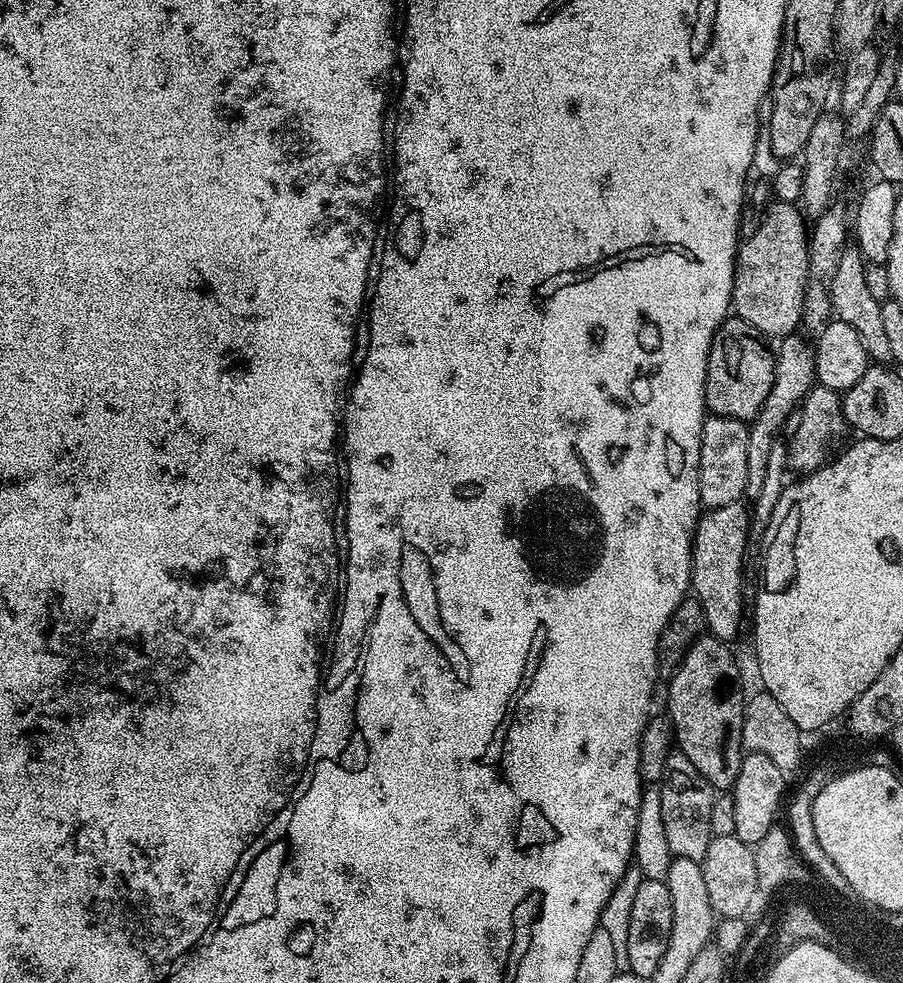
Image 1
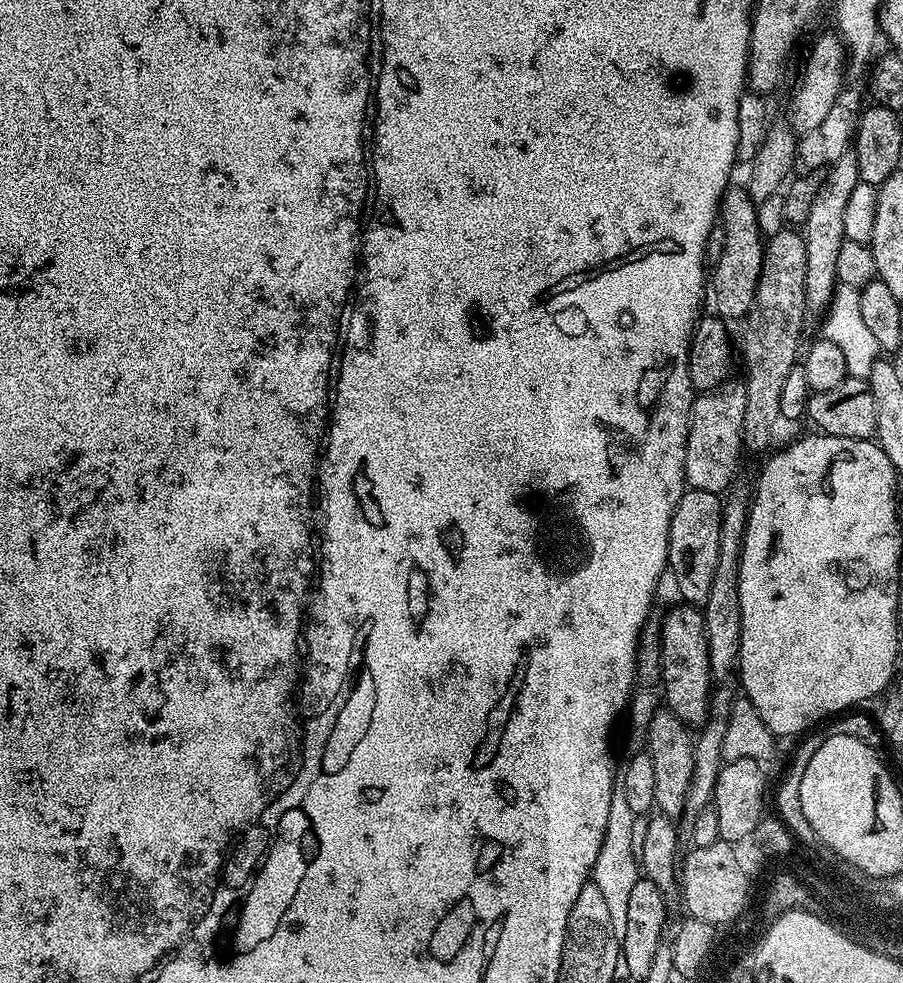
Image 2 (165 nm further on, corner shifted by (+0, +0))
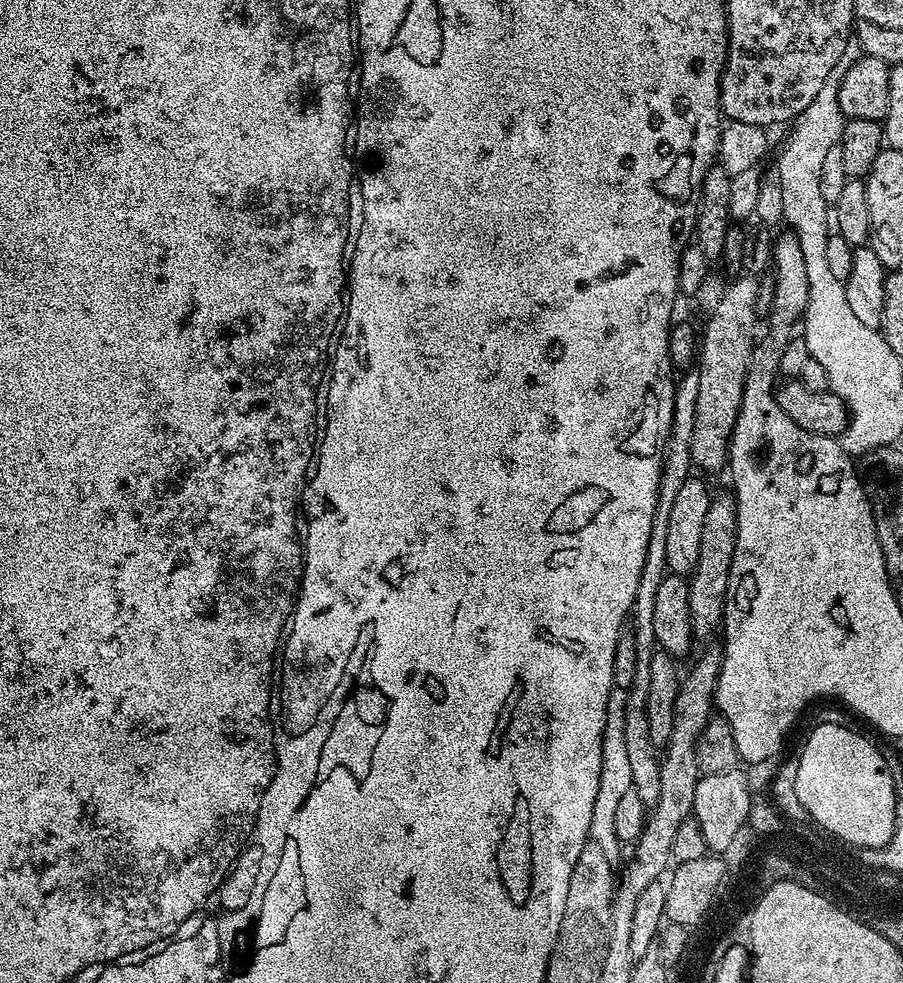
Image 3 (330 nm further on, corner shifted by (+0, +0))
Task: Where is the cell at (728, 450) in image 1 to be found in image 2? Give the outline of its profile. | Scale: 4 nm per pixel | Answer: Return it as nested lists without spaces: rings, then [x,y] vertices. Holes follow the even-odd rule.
[[[725,382],[719,388],[701,392],[692,401],[692,417],[688,423],[684,479],[688,488],[724,494],[733,487],[736,466],[744,448],[742,422],[746,418],[746,390],[743,383]]]

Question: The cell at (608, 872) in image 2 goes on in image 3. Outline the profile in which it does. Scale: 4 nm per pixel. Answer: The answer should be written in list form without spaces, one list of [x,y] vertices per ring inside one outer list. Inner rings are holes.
[[[613,687],[607,698],[606,724],[603,730],[602,764],[599,766],[599,782],[594,809],[590,816],[589,841],[599,848],[600,852],[611,861],[617,861],[622,849],[622,843],[618,839],[614,825],[615,811],[624,792],[632,789],[630,761],[627,760],[625,738],[623,737],[623,723],[625,721],[625,704],[627,691],[623,688]]]

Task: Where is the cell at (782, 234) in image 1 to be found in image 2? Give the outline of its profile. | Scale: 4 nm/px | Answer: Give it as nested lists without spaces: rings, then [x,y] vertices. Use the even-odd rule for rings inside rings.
[[[729,186],[720,199],[718,224],[726,238],[722,258],[710,272],[710,292],[716,295],[715,311],[721,317],[747,317],[756,297],[756,287],[760,281],[760,271],[764,265],[765,237],[760,234],[758,226],[757,203],[748,196],[747,187]]]

